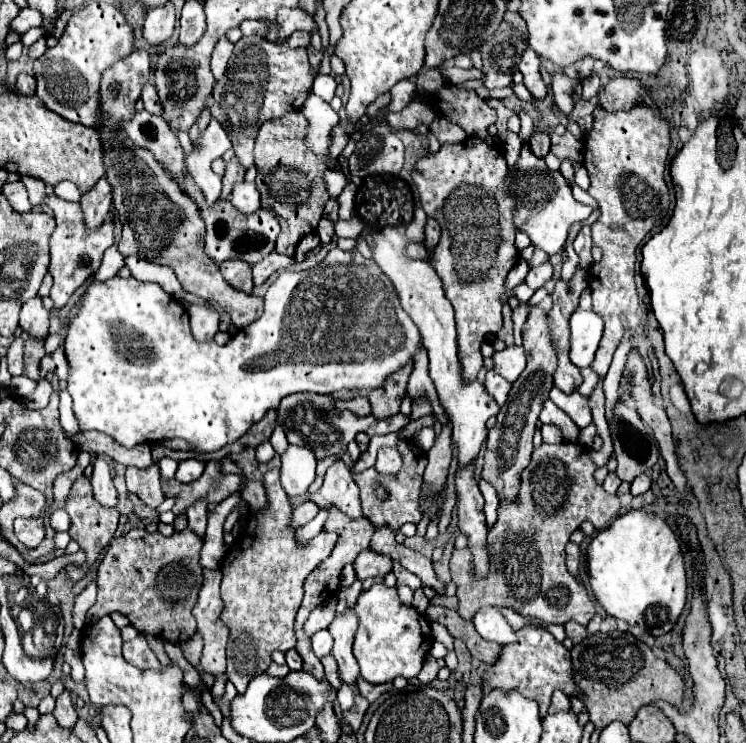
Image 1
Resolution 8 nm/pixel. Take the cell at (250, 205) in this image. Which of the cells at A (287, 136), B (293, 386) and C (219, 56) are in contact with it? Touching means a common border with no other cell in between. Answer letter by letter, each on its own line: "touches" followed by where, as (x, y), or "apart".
A: touches (259, 193)
B: apart
C: apart

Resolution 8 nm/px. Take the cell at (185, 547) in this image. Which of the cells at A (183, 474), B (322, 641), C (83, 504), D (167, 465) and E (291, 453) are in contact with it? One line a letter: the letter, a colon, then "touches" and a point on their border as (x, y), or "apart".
A: apart
B: apart
C: touches (108, 546)
D: apart
E: apart

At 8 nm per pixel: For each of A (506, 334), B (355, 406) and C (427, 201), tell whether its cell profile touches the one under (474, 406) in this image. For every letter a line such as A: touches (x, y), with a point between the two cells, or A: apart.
A: apart
B: apart
C: touches (454, 320)

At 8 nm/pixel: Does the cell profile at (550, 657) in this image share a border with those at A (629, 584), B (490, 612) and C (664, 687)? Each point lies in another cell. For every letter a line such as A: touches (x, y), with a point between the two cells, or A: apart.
A: apart
B: touches (512, 642)
C: touches (571, 673)

